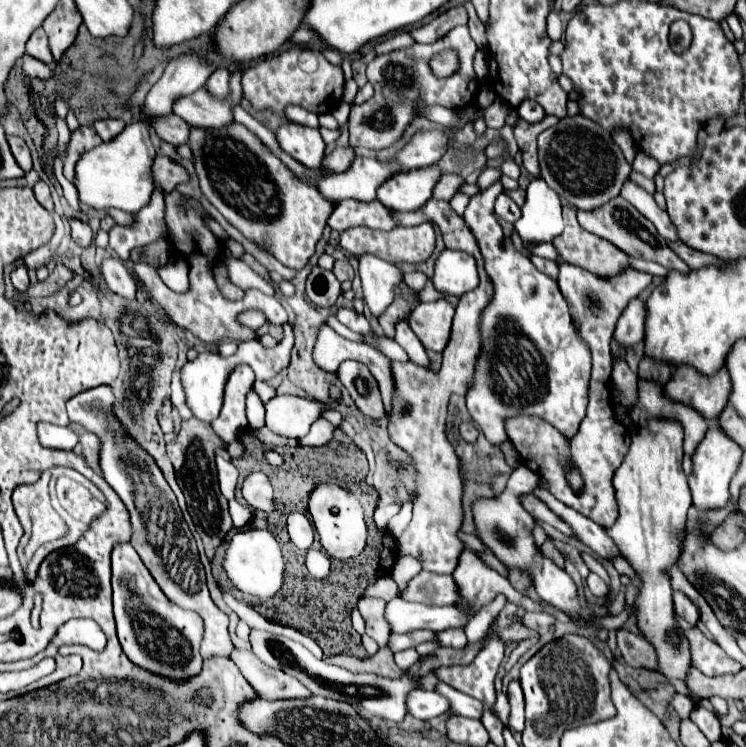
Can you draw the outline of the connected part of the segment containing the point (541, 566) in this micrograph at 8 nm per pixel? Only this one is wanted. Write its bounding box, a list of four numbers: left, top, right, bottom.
[472,467,580,619]

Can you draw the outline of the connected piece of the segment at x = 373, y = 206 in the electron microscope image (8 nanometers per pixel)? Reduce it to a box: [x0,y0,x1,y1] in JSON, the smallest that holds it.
[328,199,398,231]

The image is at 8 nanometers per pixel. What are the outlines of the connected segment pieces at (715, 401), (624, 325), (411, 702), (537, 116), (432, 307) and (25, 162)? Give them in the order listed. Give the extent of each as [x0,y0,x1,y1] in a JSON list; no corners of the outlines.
[[664,367,730,419],[612,299,644,347],[406,689,448,721],[516,99,544,123],[414,299,454,351],[8,135,32,171]]

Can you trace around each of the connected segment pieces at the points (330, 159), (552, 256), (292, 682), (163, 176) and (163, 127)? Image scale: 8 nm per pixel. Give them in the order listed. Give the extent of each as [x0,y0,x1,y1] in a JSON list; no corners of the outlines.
[[322,147,356,171],[526,243,558,261],[230,649,312,699],[152,155,190,193],[152,115,190,145]]

